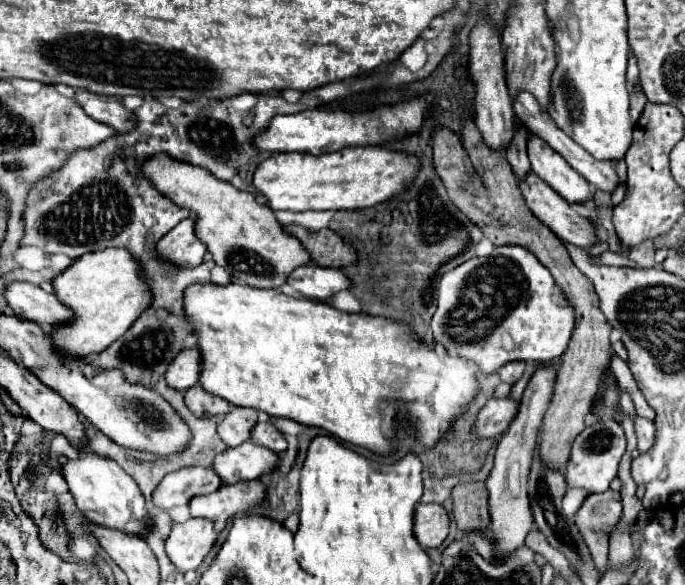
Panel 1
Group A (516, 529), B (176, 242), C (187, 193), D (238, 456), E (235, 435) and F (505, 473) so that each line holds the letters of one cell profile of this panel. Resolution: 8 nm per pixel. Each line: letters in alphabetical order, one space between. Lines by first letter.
A F
B
C
D
E

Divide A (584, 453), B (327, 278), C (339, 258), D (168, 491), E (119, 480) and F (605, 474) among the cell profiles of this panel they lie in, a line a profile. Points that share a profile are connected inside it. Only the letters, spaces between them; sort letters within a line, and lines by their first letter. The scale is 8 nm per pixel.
A F
B
C
D
E

